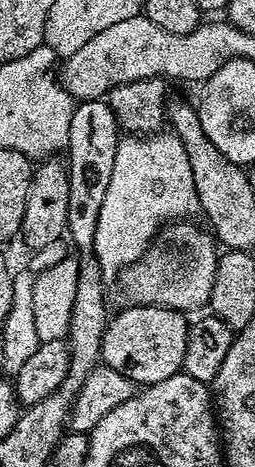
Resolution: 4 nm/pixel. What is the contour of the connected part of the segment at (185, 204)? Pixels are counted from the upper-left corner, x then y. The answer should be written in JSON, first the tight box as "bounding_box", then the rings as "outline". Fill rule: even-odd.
{"bounding_box":[95,133,197,277],"outline":[[[156,133],[154,135],[144,135],[142,137],[120,138],[117,157],[113,157],[113,177],[109,180],[109,190],[105,192],[105,201],[101,204],[101,217],[97,221],[97,233],[95,234],[95,260],[101,265],[104,276],[111,277],[122,272],[139,259],[142,259],[147,248],[151,246],[153,240],[158,236],[164,225],[172,221],[182,220],[192,210],[196,210],[197,200],[195,198],[195,186],[193,185],[193,169],[189,169],[189,153],[185,153],[185,145],[173,133]]]}

